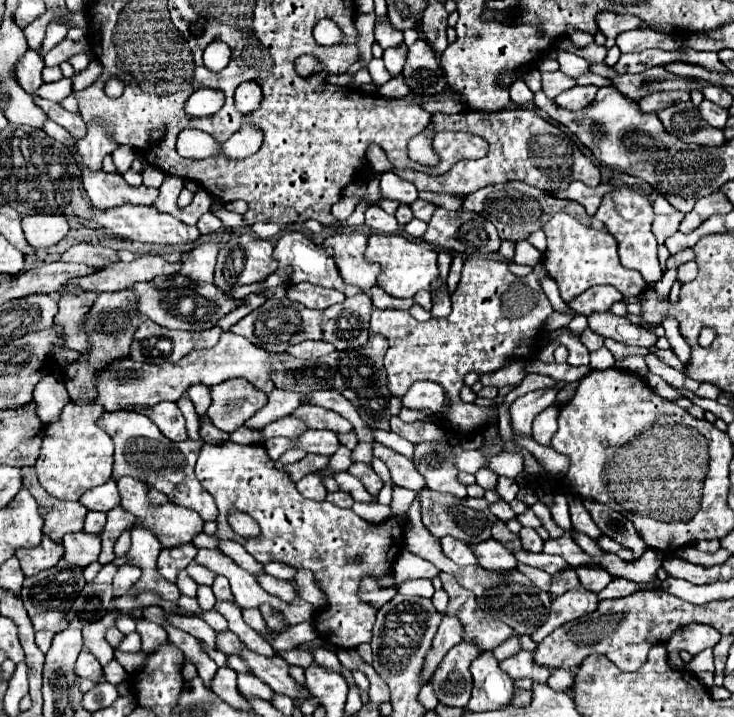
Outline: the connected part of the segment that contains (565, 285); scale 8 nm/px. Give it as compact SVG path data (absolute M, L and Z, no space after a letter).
M556 213L542 229L548 237L548 249L544 251L542 259L548 269L548 275L558 283L560 295L566 303L570 303L570 299L578 297L594 285L612 285L626 299L646 291L648 283L642 279L642 275L620 265L618 243L608 231L596 231L592 227L586 227L568 213Z

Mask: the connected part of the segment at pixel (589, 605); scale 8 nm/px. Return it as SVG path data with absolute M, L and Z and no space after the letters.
M576 587L574 591L568 591L566 595L556 597L552 601L550 619L542 627L538 627L538 631L534 631L532 639L536 643L540 643L546 635L550 635L554 629L564 625L566 621L574 621L578 617L584 617L584 615L596 611L596 607L598 607L596 593L586 591L584 587Z

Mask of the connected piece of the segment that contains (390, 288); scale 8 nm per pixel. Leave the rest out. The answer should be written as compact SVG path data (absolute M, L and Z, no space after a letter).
M370 235L366 247L366 259L380 263L382 273L378 275L378 285L392 297L414 297L418 291L432 291L432 281L438 279L438 253L426 249L418 241L408 241L402 235Z

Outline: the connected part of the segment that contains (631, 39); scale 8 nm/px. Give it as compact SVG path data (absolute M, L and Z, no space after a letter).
M650 27L646 29L634 29L634 31L624 31L616 37L616 45L620 47L622 53L638 53L650 47L658 47L658 49L674 49L682 45L680 37L674 35L666 35L666 33L658 33Z

